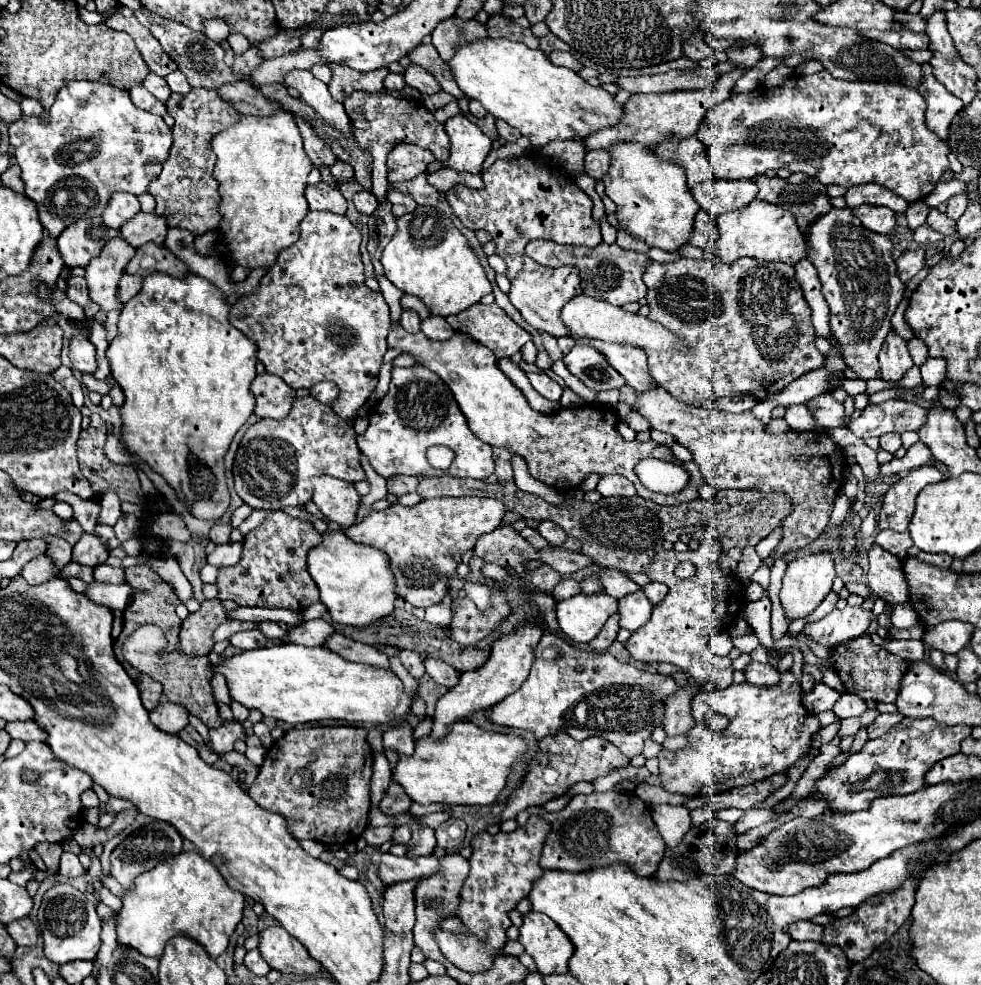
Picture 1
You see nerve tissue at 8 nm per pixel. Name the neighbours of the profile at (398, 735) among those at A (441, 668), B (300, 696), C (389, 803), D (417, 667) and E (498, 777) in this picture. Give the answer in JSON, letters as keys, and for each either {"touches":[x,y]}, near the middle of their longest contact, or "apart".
{"A":"apart","B":{"touches":[396,722]},"C":"apart","D":"apart","E":{"touches":[413,751]}}

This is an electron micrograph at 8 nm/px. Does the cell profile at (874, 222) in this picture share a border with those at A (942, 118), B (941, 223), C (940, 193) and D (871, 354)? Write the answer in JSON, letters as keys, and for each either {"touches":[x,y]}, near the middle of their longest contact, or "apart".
{"A":"apart","B":"apart","C":"apart","D":{"touches":[864,226]}}

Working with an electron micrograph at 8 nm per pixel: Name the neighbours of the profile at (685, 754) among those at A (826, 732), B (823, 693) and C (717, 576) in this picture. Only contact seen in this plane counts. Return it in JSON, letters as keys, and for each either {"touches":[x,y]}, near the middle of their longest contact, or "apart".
{"A":{"touches":[815,736]},"B":{"touches":[807,708]},"C":{"touches":[724,688]}}

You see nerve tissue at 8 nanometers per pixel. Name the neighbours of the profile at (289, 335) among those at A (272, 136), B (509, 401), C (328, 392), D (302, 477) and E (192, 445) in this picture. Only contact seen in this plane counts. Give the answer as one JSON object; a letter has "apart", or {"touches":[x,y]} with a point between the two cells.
{"A":{"touches":[293,243]},"B":{"touches":[387,337]},"C":{"touches":[334,383]},"D":{"touches":[338,414]},"E":{"touches":[242,332]}}

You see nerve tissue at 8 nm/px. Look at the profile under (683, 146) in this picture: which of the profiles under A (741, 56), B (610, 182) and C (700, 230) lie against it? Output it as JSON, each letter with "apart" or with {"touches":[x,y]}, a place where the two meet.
{"A":{"touches":[673,138]},"B":{"touches":[675,164]},"C":"apart"}

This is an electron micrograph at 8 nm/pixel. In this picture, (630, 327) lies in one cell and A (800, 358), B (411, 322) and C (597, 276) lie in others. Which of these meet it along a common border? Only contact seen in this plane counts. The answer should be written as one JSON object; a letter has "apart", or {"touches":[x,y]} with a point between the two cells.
{"A":{"touches":[673,332]},"B":"apart","C":{"touches":[601,299]}}

